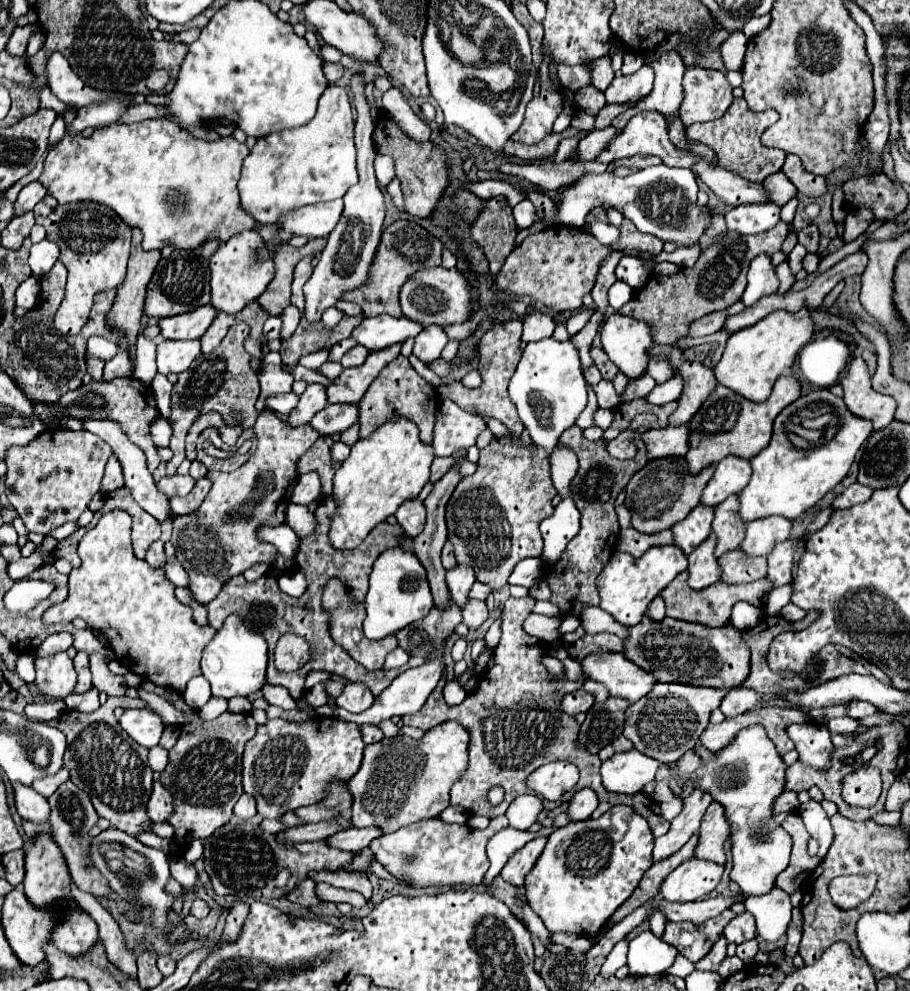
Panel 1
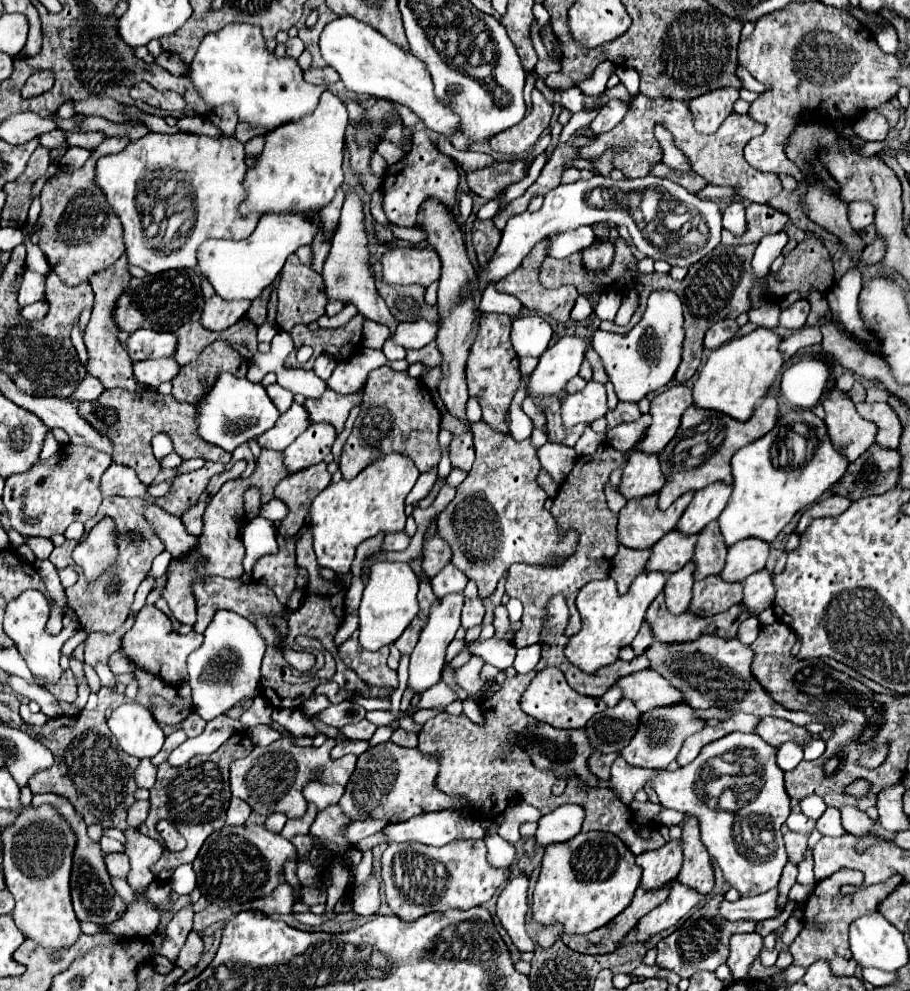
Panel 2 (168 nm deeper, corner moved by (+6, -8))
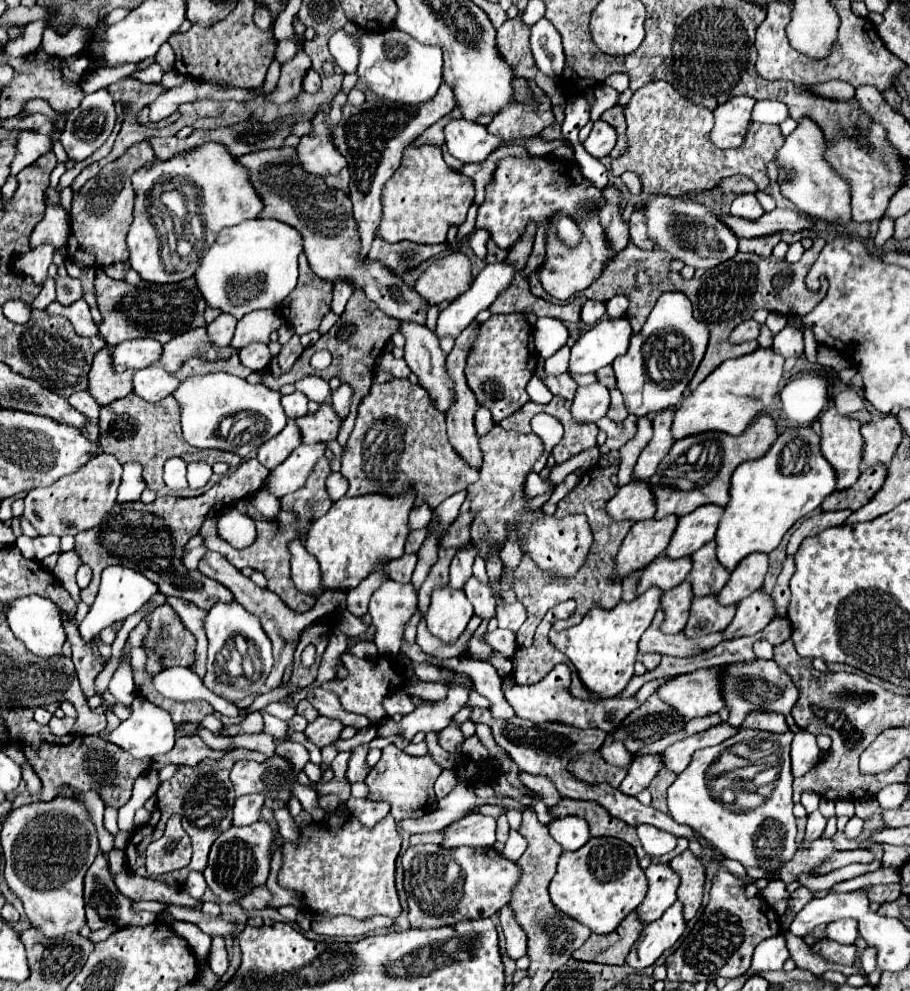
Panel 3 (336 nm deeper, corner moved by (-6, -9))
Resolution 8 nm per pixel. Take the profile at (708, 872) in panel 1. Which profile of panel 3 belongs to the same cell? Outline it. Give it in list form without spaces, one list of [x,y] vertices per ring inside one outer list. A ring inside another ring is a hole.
[[[675,901],[661,919],[649,923],[643,933],[639,935],[637,943],[631,947],[631,953],[627,955],[627,963],[635,971],[643,971],[645,967],[653,965],[657,957],[671,949],[675,941],[685,931],[685,917],[683,917],[683,903]]]

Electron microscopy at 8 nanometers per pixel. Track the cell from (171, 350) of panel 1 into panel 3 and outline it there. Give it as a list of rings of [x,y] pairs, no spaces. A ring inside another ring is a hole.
[[[159,363],[139,369],[133,375],[133,391],[145,401],[161,401],[163,397],[171,395],[177,385],[179,379],[169,371],[163,371]]]

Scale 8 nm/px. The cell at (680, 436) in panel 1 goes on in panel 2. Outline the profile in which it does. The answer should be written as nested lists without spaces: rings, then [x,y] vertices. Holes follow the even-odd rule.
[[[633,452],[627,460],[627,466],[623,468],[623,476],[617,490],[621,496],[631,500],[657,494],[661,486],[663,486],[663,474],[659,470],[657,456]]]

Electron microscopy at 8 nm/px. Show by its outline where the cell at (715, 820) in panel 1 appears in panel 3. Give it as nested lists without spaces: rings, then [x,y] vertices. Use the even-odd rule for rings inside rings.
[[[687,849],[671,861],[671,867],[681,875],[677,897],[685,905],[685,919],[689,921],[701,907],[705,887],[705,865]]]

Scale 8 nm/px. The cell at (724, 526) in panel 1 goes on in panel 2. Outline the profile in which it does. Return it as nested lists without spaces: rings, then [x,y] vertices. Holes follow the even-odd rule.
[[[711,522],[699,532],[699,540],[695,544],[693,580],[703,580],[707,576],[719,574],[725,566],[725,556],[727,546],[723,546],[723,538],[719,538],[719,526],[717,522]]]

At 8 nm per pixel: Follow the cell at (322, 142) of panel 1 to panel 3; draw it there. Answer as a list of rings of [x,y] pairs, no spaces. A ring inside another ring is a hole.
[[[339,91],[331,103],[329,109],[321,109],[313,121],[311,121],[311,133],[303,135],[299,145],[295,147],[295,155],[303,171],[317,177],[327,175],[339,175],[343,167],[347,167],[347,161],[343,159],[341,151],[335,147],[333,129],[339,125],[339,119],[343,117],[343,107],[347,103],[347,95]]]

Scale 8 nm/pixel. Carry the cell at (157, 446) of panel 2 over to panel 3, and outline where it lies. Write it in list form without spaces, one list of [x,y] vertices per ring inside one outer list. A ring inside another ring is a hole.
[[[169,459],[165,463],[165,485],[171,491],[179,491],[183,487],[187,487],[187,479],[185,479],[185,463],[183,459]]]

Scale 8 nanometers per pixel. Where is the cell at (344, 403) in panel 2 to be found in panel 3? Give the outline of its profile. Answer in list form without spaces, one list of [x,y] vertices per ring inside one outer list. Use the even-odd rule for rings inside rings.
[[[325,401],[315,413],[299,417],[297,423],[303,435],[303,443],[319,443],[319,441],[335,441],[341,431],[343,419],[339,419],[331,403]]]

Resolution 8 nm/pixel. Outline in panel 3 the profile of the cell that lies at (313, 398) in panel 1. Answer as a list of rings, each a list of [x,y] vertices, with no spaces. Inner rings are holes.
[[[289,421],[287,427],[275,437],[275,439],[269,439],[267,443],[263,443],[263,447],[259,447],[259,453],[257,453],[257,459],[269,469],[273,471],[279,463],[283,463],[295,447],[301,445],[301,435],[299,435],[299,425],[297,421]]]

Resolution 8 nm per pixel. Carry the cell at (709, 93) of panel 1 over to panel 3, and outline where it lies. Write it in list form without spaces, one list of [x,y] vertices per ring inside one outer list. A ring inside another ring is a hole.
[[[735,97],[713,111],[715,127],[711,129],[709,139],[715,143],[715,147],[729,149],[741,145],[747,125],[751,121],[753,105],[755,99],[751,97]]]

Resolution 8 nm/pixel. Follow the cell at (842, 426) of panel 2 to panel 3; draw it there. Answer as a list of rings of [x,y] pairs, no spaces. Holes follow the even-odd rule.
[[[829,407],[825,413],[821,413],[819,421],[821,421],[821,451],[823,451],[825,459],[833,465],[837,475],[839,475],[837,491],[847,489],[861,475],[861,469],[859,469],[859,463],[863,459],[863,437],[861,437],[861,431],[859,431],[861,423],[857,419],[839,415],[835,407]]]

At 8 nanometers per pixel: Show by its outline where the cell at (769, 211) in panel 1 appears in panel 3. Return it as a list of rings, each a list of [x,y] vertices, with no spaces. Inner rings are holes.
[[[747,193],[747,195],[739,195],[733,203],[731,203],[731,215],[733,217],[741,217],[741,219],[759,219],[765,211],[761,209],[761,205],[757,203],[755,195]]]

